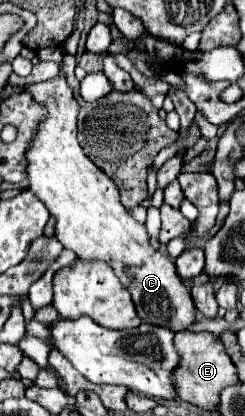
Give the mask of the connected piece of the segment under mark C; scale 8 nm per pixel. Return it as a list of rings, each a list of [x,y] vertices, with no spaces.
[[[65,74],[41,84],[31,84],[25,90],[49,112],[27,150],[27,174],[29,188],[45,202],[51,216],[57,220],[57,240],[83,260],[101,260],[109,264],[121,284],[131,292],[143,322],[165,326],[173,332],[189,330],[197,320],[197,310],[187,284],[177,276],[175,262],[151,246],[145,224],[137,222],[131,212],[123,208],[117,184],[83,154],[77,142],[79,102],[67,86]]]

